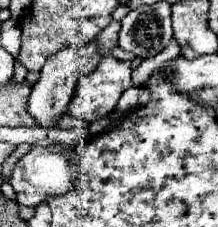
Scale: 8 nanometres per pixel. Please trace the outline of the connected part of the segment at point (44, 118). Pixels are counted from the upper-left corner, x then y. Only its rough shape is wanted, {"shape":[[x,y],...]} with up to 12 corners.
{"shape":[[98,44],[68,46],[46,60],[28,114],[52,128],[68,114],[80,78],[98,62]]}

